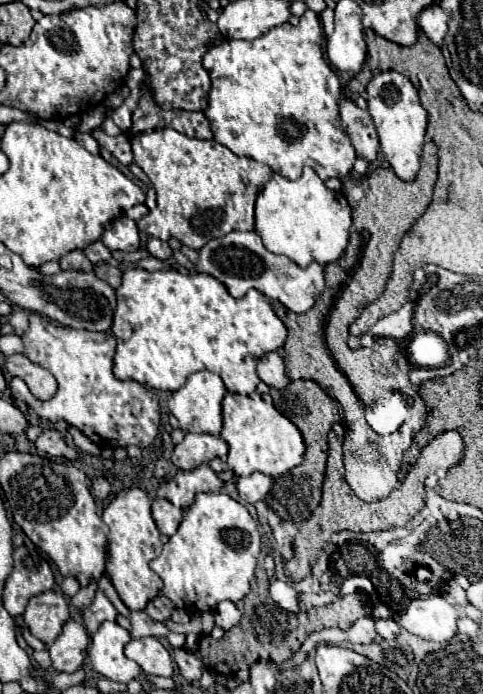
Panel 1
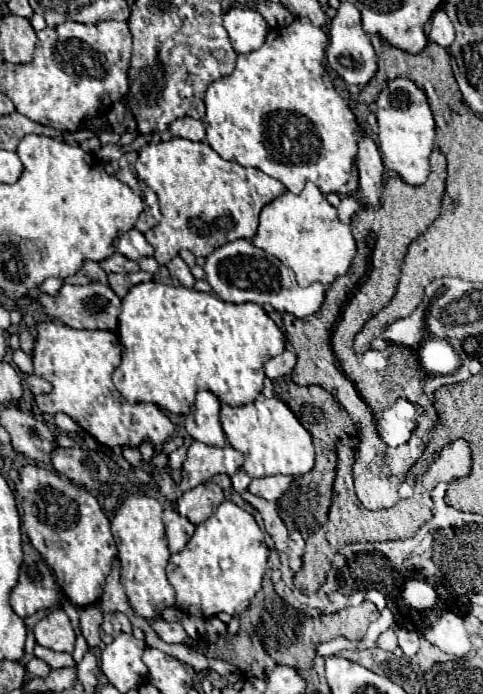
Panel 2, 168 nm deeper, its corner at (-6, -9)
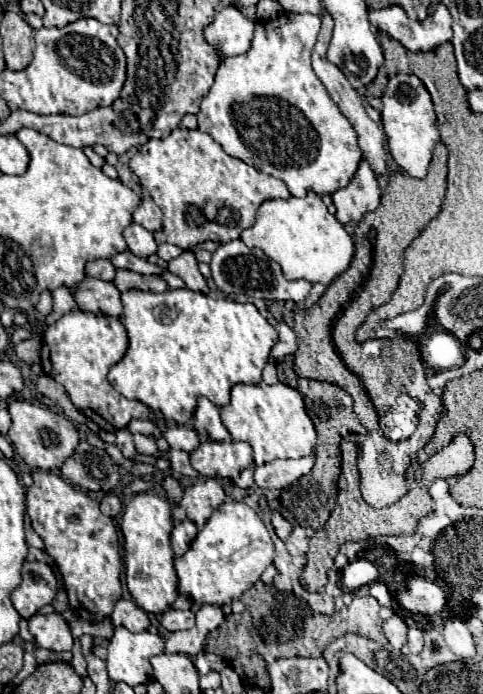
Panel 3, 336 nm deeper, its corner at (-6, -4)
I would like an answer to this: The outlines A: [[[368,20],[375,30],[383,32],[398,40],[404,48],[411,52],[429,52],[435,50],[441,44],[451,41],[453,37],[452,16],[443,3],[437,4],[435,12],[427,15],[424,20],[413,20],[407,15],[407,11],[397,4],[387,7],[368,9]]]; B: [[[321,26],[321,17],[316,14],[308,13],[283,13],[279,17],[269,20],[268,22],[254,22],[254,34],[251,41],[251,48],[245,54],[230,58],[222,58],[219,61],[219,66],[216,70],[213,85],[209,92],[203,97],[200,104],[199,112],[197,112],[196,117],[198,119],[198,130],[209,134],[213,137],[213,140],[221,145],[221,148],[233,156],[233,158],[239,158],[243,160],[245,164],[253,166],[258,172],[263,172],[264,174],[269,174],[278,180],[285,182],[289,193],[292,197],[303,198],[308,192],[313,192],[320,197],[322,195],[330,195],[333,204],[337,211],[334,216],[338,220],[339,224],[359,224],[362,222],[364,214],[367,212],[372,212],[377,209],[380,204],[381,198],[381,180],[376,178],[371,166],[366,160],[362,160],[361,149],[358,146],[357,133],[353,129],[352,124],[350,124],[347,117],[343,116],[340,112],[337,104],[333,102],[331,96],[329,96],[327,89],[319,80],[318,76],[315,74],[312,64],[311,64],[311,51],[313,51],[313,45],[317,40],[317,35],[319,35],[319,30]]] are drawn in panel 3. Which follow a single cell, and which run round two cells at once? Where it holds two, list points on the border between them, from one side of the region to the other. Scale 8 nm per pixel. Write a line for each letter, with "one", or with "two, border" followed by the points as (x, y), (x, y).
A: one
B: two, border (361, 158), (352, 178), (330, 195)

